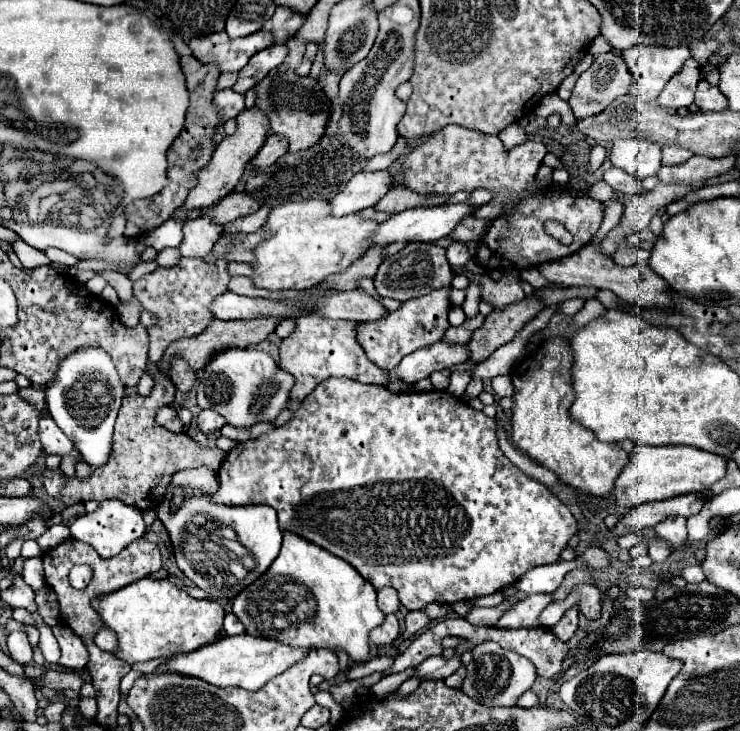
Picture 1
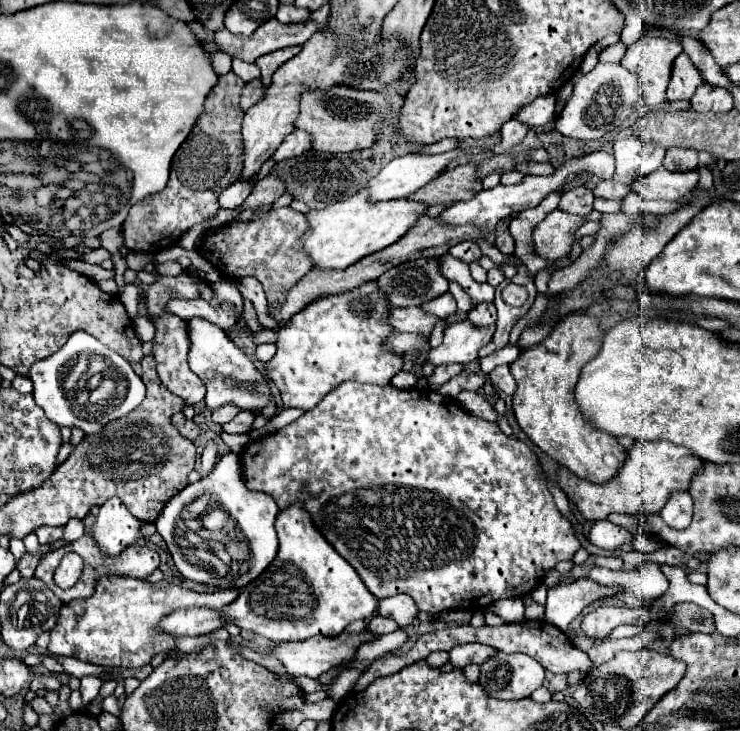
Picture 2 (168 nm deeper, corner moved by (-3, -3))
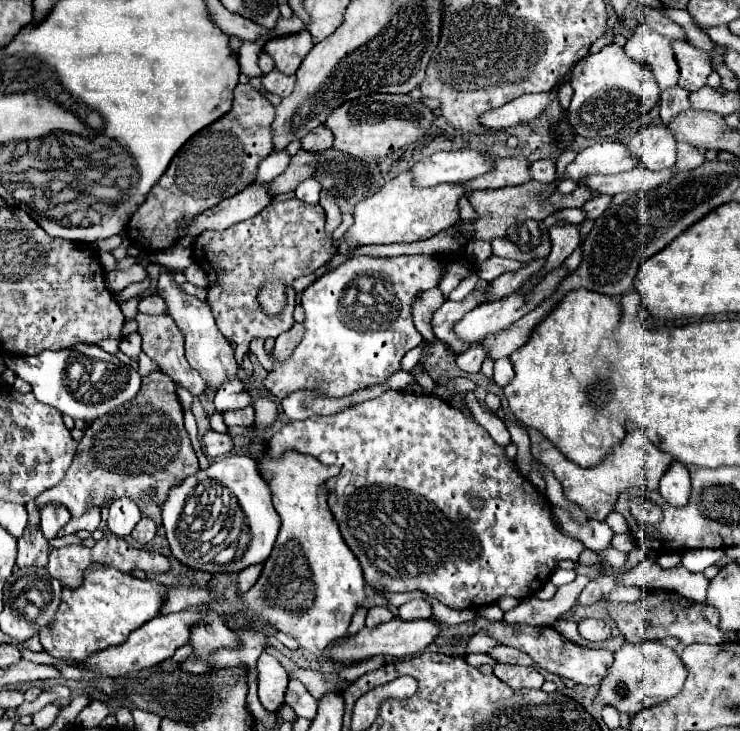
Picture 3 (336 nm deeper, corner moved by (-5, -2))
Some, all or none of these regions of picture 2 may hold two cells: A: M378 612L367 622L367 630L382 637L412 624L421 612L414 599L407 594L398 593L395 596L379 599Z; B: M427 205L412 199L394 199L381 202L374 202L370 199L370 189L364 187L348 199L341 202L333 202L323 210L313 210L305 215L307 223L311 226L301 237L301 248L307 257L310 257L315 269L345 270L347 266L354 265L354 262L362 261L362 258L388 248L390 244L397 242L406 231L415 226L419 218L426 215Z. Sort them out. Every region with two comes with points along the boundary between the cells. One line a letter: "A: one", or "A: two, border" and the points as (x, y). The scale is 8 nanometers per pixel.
A: two, border (377, 613), (389, 617), (398, 626)
B: one

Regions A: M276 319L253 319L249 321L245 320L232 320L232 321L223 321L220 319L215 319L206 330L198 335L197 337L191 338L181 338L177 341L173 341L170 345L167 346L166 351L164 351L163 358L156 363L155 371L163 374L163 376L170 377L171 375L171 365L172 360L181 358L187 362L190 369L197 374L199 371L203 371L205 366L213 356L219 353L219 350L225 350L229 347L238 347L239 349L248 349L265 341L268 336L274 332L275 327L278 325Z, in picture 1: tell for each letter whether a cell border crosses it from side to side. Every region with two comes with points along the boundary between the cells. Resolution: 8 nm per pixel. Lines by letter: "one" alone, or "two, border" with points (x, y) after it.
A: one

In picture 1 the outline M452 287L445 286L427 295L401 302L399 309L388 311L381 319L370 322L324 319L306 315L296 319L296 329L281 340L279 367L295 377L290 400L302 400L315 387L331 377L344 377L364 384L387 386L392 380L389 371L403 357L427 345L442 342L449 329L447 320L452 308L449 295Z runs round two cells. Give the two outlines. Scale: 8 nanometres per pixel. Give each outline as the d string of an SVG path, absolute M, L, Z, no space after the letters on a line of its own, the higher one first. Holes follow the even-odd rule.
M445 286L428 292L427 295L401 302L399 309L388 311L381 319L370 322L356 322L356 340L364 349L367 358L381 369L389 372L401 362L403 357L427 345L442 342L444 333L449 329L447 320L452 308L449 295L452 287Z
M306 315L296 319L296 329L281 340L279 347L279 367L283 372L295 377L295 386L290 400L302 400L315 387L331 377L344 377L364 384L387 386L392 380L389 372L381 369L367 358L361 345L357 343L354 322L350 320L324 319L317 315Z

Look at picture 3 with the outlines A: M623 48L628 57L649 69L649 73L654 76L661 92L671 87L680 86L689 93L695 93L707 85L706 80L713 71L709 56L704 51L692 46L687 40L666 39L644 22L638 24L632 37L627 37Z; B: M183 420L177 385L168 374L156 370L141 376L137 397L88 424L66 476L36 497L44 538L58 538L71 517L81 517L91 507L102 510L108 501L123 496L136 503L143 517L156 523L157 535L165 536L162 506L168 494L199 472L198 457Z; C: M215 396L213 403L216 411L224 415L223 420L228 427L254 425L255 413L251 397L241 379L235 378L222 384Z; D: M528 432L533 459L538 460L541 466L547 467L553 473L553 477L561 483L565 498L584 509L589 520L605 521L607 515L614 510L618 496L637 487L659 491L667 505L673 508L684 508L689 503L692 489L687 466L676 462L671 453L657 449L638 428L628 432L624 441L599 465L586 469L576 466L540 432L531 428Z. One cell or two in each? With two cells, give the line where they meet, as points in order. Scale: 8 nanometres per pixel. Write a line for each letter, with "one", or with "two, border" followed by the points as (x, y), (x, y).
A: two, border (671, 40), (671, 48), (678, 68), (678, 85)
B: two, border (40, 510), (51, 503), (60, 504), (71, 516)
C: two, border (250, 405), (248, 404), (244, 408), (238, 408), (223, 414)
D: two, border (675, 461), (659, 479), (659, 490)

